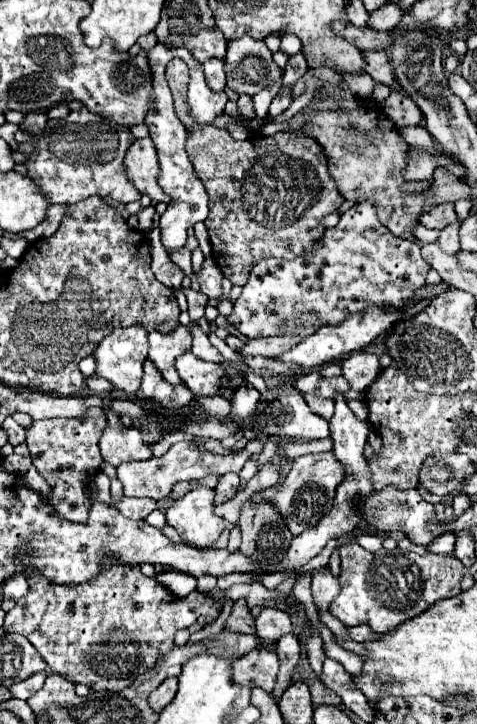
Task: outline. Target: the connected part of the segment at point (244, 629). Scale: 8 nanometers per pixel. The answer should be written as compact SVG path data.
M236 601L232 607L230 617L224 623L224 631L232 633L254 633L254 619L250 615L250 609L246 607L246 601Z

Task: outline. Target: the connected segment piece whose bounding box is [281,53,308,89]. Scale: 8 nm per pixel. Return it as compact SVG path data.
M302 53L294 55L294 57L288 61L286 69L284 69L284 77L282 77L281 89L288 87L288 85L292 85L292 83L296 83L298 79L302 79L302 77L306 75L306 71L308 71L308 65L306 65L304 55L302 55Z

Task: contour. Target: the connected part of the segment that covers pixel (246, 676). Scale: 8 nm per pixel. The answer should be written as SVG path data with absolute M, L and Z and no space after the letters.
M254 649L242 659L236 659L232 665L234 681L240 685L262 687L268 693L274 691L276 675L278 675L278 655L274 651L262 651Z

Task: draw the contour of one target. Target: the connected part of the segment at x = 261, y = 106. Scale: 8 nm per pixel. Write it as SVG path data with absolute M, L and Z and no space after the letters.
M276 81L276 83L274 83L274 85L270 85L268 89L262 89L260 93L256 93L256 95L252 97L254 111L256 111L256 115L258 115L258 117L266 117L266 115L268 115L268 107L270 107L272 99L276 97L278 89L280 89L280 81Z

